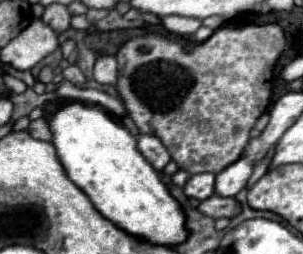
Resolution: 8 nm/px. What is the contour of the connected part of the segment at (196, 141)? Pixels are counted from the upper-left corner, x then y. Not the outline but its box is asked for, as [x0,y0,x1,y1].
[114,23,286,175]

